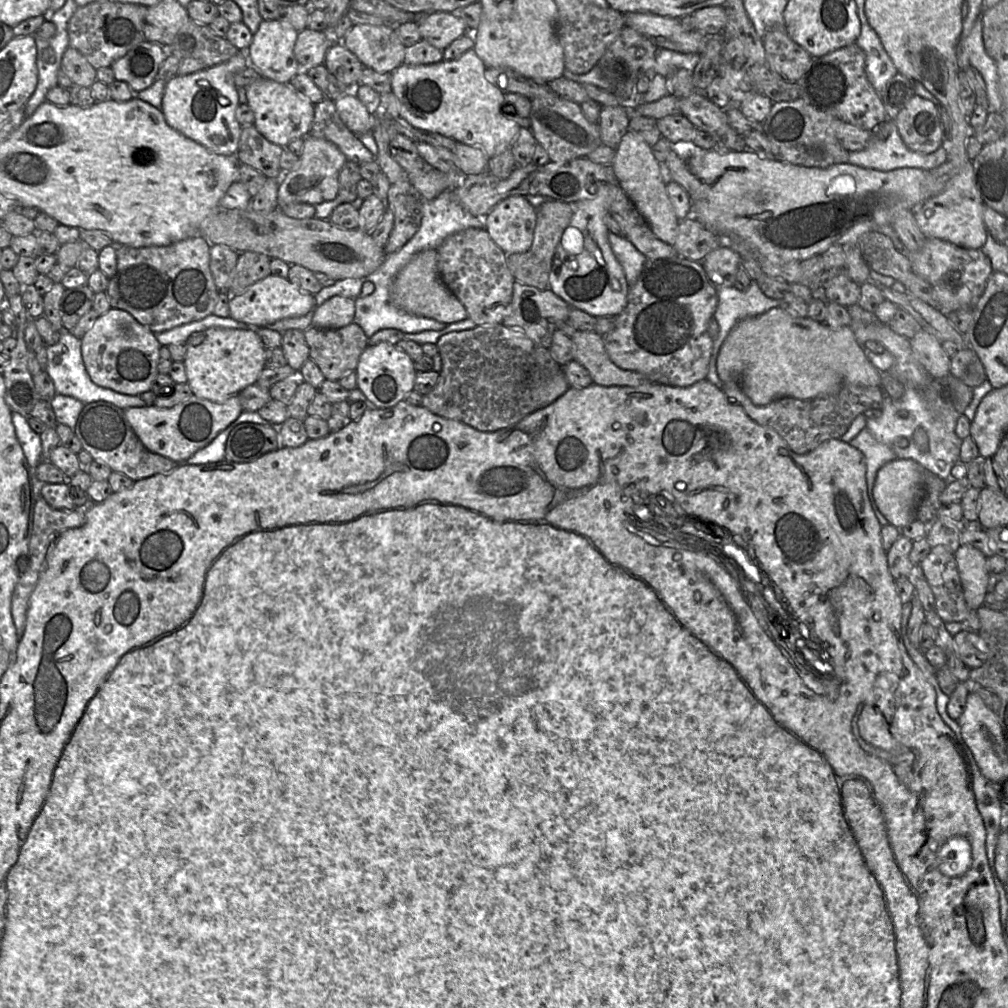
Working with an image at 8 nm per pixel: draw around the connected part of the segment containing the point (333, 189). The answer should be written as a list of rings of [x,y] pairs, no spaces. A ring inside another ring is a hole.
[[[306,135],[299,166],[283,173],[278,189],[277,202],[280,205],[290,203],[307,203],[315,206],[322,202],[334,200],[338,196],[339,173],[346,162],[345,155],[332,142]]]

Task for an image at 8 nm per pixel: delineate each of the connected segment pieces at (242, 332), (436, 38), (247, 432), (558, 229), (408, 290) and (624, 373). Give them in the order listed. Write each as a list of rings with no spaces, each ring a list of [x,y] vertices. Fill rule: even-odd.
[[[211,327],[192,333],[185,344],[186,355],[183,363],[186,369],[187,383],[193,395],[211,402],[224,402],[238,395],[247,386],[255,384],[265,368],[266,347],[253,330]]]
[[[444,11],[424,16],[418,28],[422,40],[440,50],[444,50],[455,39],[465,35],[469,29],[462,19]]]
[[[244,422],[236,425],[229,433],[224,461],[247,463],[278,448],[277,427],[271,424]]]
[[[550,200],[539,206],[536,209],[536,214],[536,226],[530,249],[524,253],[506,254],[506,263],[515,280],[522,284],[545,290],[549,288],[549,272],[556,246],[562,233],[569,226],[574,212],[571,204]]]
[[[434,249],[415,254],[396,275],[390,288],[390,303],[409,314],[436,320],[445,325],[462,321],[467,312],[459,300],[442,282],[438,272],[437,252]]]
[[[576,330],[571,340],[574,360],[588,370],[593,383],[636,387],[649,382],[641,373],[616,366],[606,352],[602,336],[595,331]]]

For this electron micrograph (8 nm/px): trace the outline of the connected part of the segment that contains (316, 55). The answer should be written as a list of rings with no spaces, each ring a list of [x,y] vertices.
[[[310,29],[298,32],[294,55],[302,67],[302,71],[322,65],[329,47],[334,42],[335,40],[329,32],[319,32]]]

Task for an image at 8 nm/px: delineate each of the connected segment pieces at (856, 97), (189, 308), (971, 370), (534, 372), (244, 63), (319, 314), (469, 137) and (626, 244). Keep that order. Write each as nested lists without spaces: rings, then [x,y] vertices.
[[[854,42],[820,57],[812,57],[810,69],[795,83],[799,86],[800,97],[814,108],[864,130],[874,131],[887,119],[881,97],[870,84],[865,73],[865,53]]]
[[[195,236],[167,246],[116,246],[117,269],[106,294],[112,308],[130,313],[154,333],[198,321],[214,311],[218,292],[210,271],[210,242]]]
[[[970,347],[958,350],[950,358],[950,374],[971,388],[980,386],[987,379],[980,358]]]
[[[502,324],[450,332],[441,336],[435,345],[441,358],[441,370],[435,387],[422,396],[421,406],[435,415],[462,422],[482,432],[507,428],[536,411],[531,399],[532,382],[542,385],[563,369],[554,360],[549,348],[536,345],[520,330]]]
[[[239,50],[225,63],[193,74],[174,76],[166,82],[160,108],[167,123],[217,154],[236,156],[242,127],[236,119],[236,109],[240,103],[234,76],[249,65],[247,50]]]
[[[334,296],[315,307],[311,325],[319,329],[339,329],[353,322],[354,313],[352,299]]]
[[[471,49],[463,53],[459,58],[453,60],[442,60],[438,63],[428,65],[407,65],[402,64],[391,72],[392,74],[392,93],[396,97],[399,106],[399,116],[405,119],[411,126],[423,132],[438,133],[445,137],[454,139],[456,142],[461,142],[469,146],[480,149],[487,158],[492,158],[501,154],[506,149],[511,148],[512,139],[519,133],[521,126],[513,119],[514,115],[503,113],[504,104],[508,103],[504,100],[504,92],[497,86],[491,83],[485,76],[485,64],[478,57],[476,52]]]
[[[610,231],[608,237],[612,251],[622,266],[626,280],[631,287],[640,276],[647,262],[647,257],[626,237],[619,237]]]

